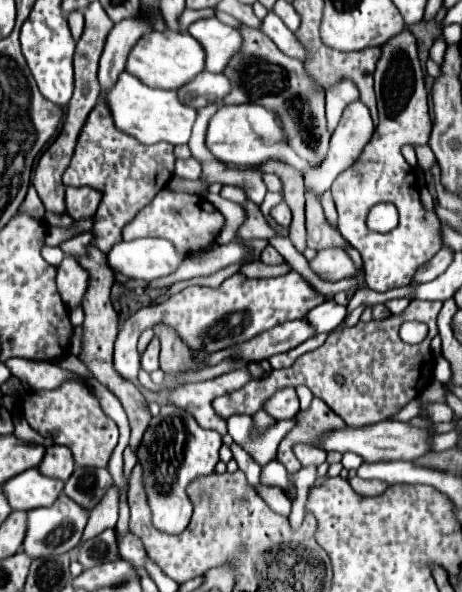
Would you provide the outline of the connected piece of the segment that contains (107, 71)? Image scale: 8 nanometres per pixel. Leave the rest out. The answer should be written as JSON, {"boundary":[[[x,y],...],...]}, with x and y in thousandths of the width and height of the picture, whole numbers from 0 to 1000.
{"boundary":[[[303,27],[290,34],[264,34],[255,37],[242,54],[234,57],[221,98],[216,98],[216,115],[212,115],[212,139],[216,139],[216,169],[229,166],[234,152],[247,145],[255,128],[273,118],[273,98],[299,64],[325,54],[325,37]]]}

